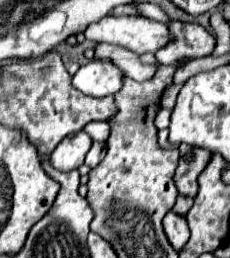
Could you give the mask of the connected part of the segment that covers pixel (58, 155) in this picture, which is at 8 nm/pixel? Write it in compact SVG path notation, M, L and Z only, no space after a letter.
M77 131L77 133L71 133L67 135L59 145L57 149L51 153L51 165L57 169L57 171L73 171L73 169L79 169L83 165L83 159L85 159L85 153L89 151L91 147L91 137L85 133L85 131Z

